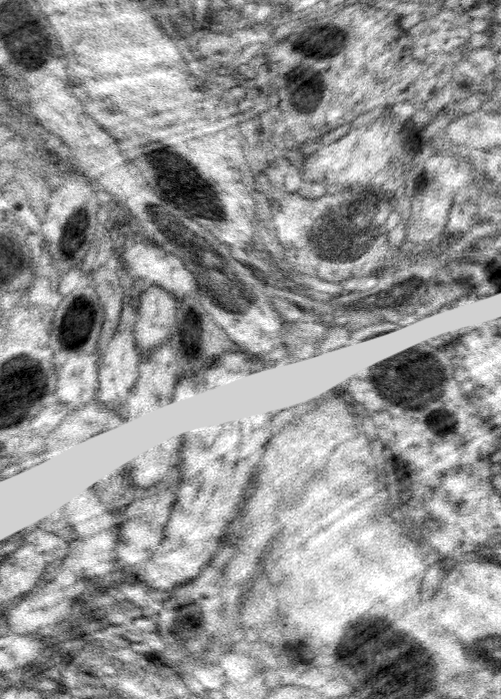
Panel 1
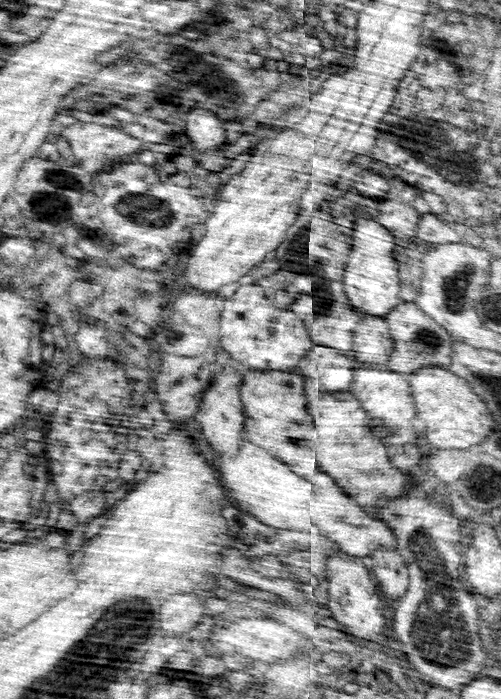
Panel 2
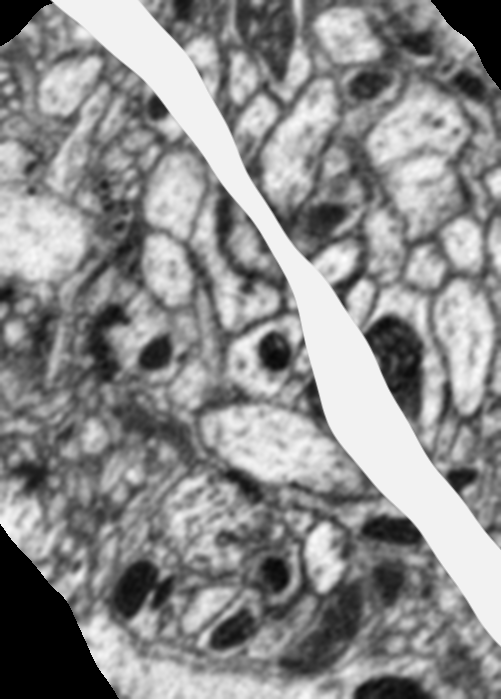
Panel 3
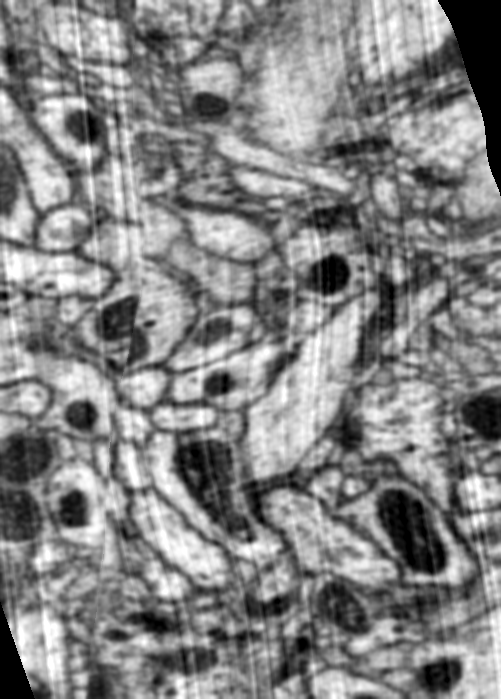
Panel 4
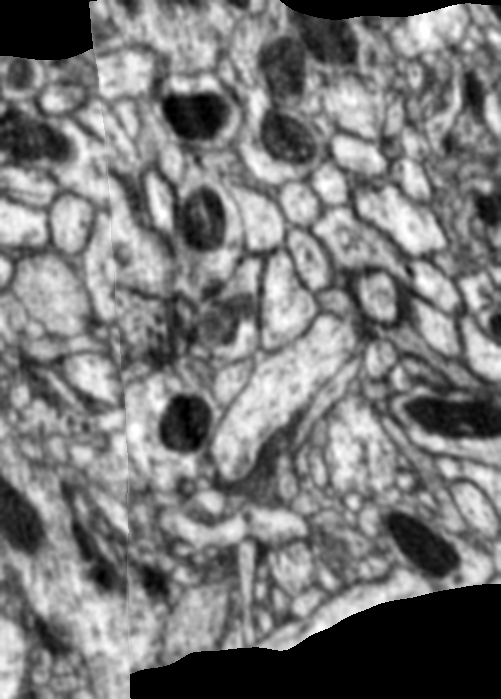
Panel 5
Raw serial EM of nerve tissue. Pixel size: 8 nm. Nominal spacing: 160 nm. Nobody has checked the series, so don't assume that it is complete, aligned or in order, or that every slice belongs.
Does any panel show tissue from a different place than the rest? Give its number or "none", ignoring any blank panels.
none

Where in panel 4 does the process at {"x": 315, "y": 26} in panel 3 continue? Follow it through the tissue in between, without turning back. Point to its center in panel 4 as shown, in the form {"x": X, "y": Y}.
{"x": 86, "y": 400}

